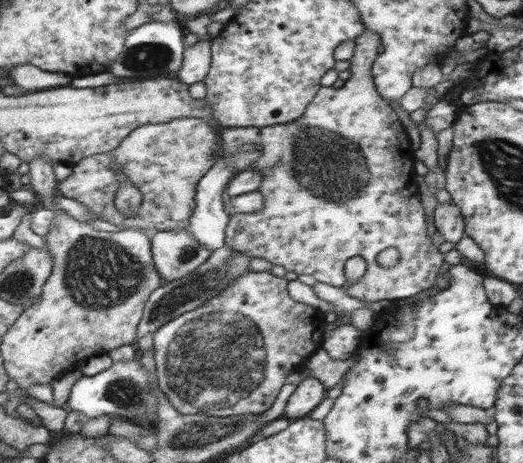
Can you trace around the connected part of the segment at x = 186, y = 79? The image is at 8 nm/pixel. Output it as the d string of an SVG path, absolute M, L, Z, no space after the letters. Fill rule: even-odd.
M199 41L188 46L185 63L177 74L177 78L188 86L204 82L210 75L214 65L214 41Z

